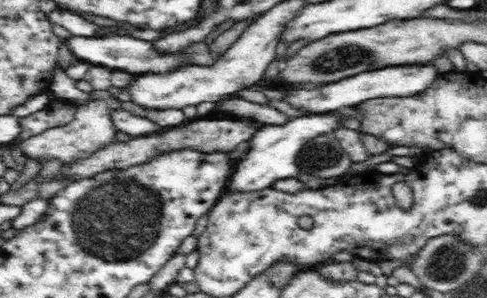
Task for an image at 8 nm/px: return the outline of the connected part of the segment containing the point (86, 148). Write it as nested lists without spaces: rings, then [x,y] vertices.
[[[92,92],[90,96],[94,96],[94,98],[88,104],[78,106],[75,117],[68,124],[45,130],[38,136],[23,140],[20,148],[24,156],[32,156],[40,162],[56,158],[68,165],[80,161],[82,158],[88,158],[90,154],[96,153],[96,150],[104,149],[108,144],[115,142],[117,130],[112,122],[112,114],[116,114],[120,110],[120,102],[110,92],[102,92],[102,94]]]

